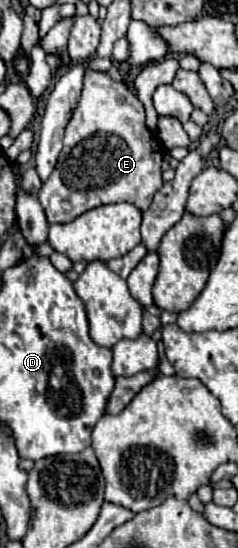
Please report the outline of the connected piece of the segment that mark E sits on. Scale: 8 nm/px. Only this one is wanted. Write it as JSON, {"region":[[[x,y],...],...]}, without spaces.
{"region":[[[86,69],[82,97],[66,127],[64,149],[52,175],[38,191],[40,205],[50,223],[70,223],[94,207],[124,201],[136,205],[140,211],[150,207],[154,193],[162,187],[160,165],[164,147],[160,139],[148,131],[144,121],[142,103],[122,81],[118,83],[106,73]]]}

